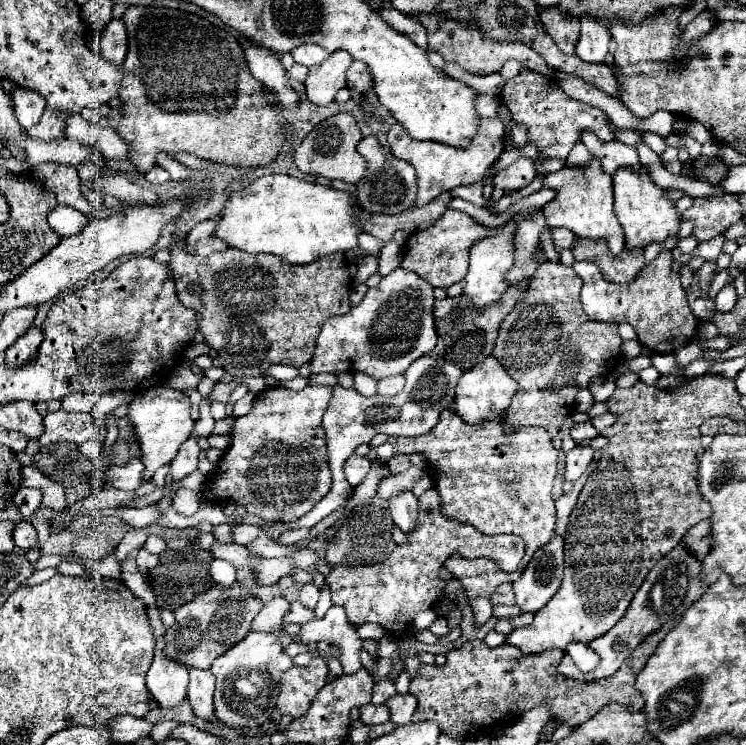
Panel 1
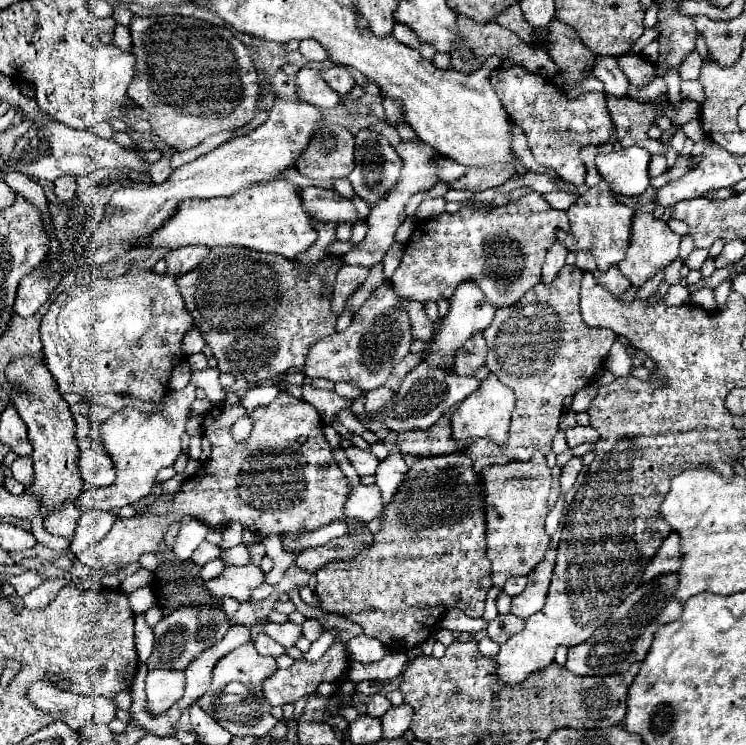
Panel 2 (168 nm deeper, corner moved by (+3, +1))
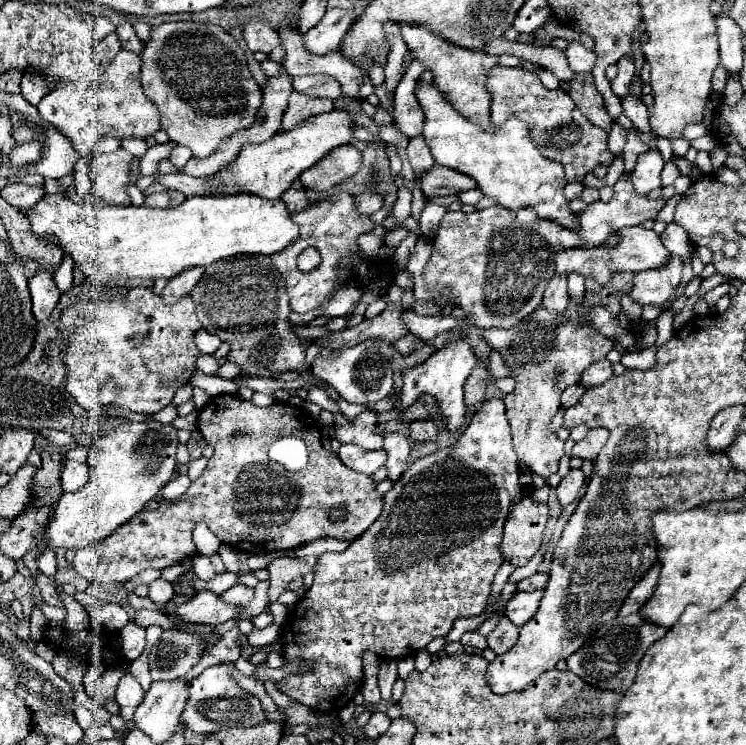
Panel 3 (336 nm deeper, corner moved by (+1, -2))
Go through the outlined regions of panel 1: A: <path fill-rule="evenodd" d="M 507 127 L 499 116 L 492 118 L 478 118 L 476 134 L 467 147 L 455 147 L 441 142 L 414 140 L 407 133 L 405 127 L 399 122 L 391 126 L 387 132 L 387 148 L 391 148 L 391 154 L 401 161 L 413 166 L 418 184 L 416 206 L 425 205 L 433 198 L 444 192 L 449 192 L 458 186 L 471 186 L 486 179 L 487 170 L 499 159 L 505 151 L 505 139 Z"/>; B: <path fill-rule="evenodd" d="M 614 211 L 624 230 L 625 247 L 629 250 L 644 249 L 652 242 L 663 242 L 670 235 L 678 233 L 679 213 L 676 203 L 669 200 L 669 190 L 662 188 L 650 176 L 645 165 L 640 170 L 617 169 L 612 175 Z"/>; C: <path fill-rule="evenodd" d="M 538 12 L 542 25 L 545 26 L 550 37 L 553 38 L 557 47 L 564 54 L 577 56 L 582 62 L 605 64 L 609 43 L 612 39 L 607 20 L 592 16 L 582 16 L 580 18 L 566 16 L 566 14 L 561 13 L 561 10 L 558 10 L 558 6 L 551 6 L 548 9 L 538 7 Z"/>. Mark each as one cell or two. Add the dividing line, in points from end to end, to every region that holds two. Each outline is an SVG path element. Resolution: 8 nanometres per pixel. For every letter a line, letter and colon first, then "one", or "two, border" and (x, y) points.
A: one
B: one
C: two, border (579, 18), (579, 33), (573, 50), (574, 54)

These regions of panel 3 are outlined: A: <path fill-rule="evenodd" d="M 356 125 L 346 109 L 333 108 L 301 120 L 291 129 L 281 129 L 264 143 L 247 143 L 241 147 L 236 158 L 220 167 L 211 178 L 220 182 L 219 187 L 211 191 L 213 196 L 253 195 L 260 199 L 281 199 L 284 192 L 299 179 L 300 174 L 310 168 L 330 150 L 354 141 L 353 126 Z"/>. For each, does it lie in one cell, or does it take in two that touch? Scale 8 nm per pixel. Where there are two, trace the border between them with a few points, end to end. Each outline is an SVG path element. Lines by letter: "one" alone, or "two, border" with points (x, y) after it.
A: one

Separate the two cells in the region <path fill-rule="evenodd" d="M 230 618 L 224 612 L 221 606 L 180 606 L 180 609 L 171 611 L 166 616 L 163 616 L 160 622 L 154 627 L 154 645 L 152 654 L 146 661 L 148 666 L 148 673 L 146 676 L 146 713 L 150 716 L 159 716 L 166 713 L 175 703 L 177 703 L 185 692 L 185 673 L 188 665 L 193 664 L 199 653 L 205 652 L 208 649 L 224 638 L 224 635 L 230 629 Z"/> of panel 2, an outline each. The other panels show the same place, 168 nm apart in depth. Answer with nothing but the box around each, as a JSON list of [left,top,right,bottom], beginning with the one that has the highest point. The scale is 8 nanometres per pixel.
[[146,606,230,670],[146,670,185,716]]

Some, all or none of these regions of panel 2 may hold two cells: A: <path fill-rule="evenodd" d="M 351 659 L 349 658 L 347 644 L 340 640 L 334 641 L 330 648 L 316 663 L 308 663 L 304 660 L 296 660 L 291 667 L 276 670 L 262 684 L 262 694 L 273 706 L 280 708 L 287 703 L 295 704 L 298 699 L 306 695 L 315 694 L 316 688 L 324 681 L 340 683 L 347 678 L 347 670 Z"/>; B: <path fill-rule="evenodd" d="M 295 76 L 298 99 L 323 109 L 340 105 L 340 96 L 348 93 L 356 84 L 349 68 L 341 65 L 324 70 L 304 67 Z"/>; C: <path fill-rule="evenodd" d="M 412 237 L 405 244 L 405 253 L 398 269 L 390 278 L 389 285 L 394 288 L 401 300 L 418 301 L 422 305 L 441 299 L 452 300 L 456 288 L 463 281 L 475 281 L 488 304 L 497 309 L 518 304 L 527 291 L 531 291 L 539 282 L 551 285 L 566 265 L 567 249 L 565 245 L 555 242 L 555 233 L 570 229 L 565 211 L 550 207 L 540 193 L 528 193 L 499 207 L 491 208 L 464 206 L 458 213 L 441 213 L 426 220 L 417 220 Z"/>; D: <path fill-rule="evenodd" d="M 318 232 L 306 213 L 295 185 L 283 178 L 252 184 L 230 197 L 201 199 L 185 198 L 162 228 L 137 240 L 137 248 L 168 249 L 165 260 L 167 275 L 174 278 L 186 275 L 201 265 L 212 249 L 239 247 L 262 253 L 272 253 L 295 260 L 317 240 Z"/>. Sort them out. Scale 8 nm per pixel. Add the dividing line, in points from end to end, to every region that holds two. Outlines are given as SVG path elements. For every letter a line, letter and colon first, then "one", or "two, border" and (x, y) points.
A: one
B: two, border (320, 70), (321, 78), (340, 95)
C: two, border (555, 244), (547, 250), (543, 260), (540, 270), (541, 281)
D: two, border (211, 249), (203, 245), (186, 245), (169, 251)

